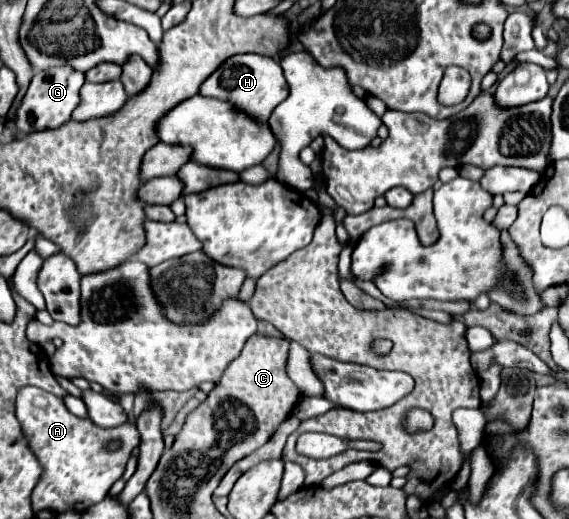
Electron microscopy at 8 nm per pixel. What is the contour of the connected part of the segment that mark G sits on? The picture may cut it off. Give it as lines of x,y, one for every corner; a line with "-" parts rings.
61,65
45,71
37,71
31,79
31,85
23,97
23,103
17,111
17,127
21,133
35,133
45,129
57,129
59,125
71,119
73,109
79,105
79,89
85,81
85,75
71,65

